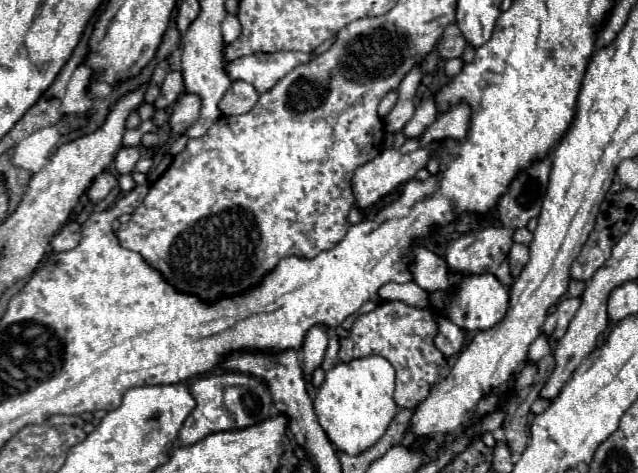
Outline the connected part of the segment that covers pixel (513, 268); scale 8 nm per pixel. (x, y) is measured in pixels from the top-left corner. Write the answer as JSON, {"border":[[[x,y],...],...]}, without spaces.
{"border":[[[514,243],[508,255],[508,261],[510,261],[510,273],[516,279],[528,261],[528,247],[522,243]]]}

